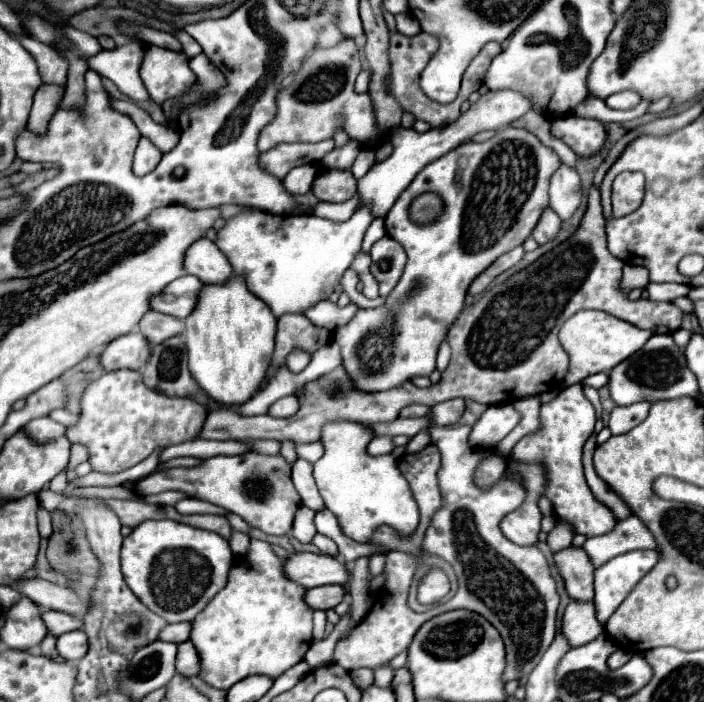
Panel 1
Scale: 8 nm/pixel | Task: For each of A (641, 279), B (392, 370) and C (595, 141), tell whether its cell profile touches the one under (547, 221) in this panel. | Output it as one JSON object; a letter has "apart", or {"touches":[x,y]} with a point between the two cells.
{"A":"apart","B":{"touches":[539,220]},"C":"apart"}

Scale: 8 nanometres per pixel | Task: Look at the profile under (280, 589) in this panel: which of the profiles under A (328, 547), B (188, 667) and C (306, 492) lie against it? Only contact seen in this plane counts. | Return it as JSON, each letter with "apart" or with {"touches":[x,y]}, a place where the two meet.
{"A":"apart","B":{"touches":[198,654]},"C":"apart"}

